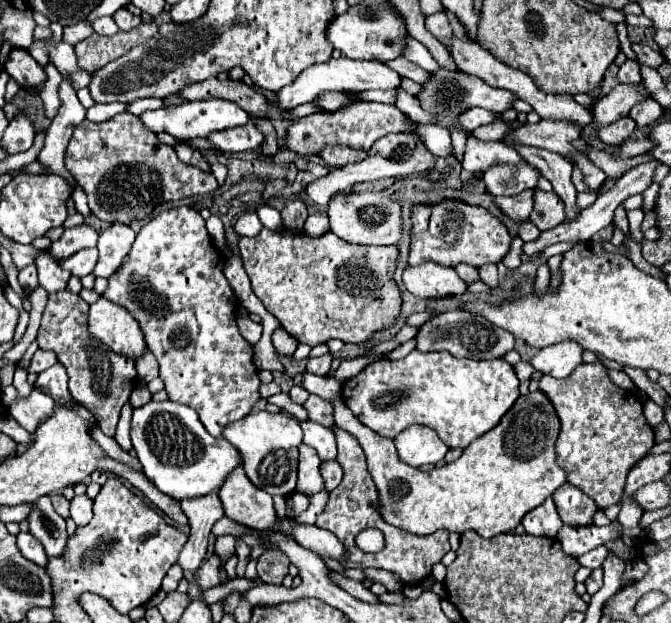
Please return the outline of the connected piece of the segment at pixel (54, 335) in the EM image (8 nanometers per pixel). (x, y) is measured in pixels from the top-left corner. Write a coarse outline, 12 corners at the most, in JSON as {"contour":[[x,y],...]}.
{"contour":[[48,297],[36,341],[112,437],[136,365],[86,333],[88,303]]}

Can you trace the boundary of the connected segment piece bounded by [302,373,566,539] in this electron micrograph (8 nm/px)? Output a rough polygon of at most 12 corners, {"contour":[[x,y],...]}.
{"contour":[[540,389],[460,459],[420,471],[334,401],[380,493],[414,535],[518,527],[566,483],[560,419]]}

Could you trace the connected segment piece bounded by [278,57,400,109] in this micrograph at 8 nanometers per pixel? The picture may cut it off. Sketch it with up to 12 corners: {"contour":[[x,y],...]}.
{"contour":[[330,59],[278,91],[294,109],[330,91],[394,89],[400,75],[380,61]]}

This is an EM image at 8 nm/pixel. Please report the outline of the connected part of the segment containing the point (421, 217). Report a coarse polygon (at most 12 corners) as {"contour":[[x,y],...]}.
{"contour":[[458,199],[412,205],[410,265],[482,267],[506,225]]}

